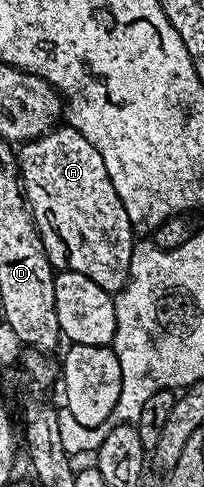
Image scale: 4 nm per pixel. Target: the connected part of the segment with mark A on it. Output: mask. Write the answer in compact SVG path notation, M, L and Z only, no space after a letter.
M58 125L47 134L20 144L19 170L29 212L33 214L37 232L54 268L83 273L83 277L91 277L95 285L107 292L120 291L129 279L135 228L133 220L127 217L127 209L123 209L123 201L119 201L119 193L115 193L115 185L111 185L111 177L107 173L107 165L103 165L103 157L99 157L99 149L95 149L95 145L91 145L91 141L87 141L87 137L74 127Z

